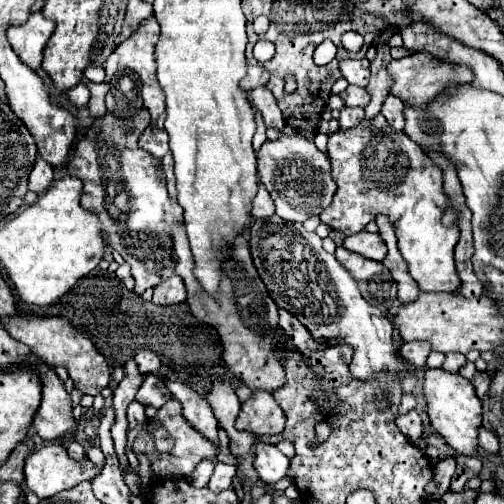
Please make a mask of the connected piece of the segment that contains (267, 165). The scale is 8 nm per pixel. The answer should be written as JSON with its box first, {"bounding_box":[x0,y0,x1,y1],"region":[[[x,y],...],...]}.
{"bounding_box":[258,136,336,222],"region":[[[282,136],[278,140],[266,140],[258,156],[258,172],[262,184],[268,188],[272,200],[276,202],[276,214],[284,220],[304,222],[310,216],[318,216],[330,206],[336,192],[336,182],[330,174],[330,160],[324,152],[308,142],[304,136]]]}

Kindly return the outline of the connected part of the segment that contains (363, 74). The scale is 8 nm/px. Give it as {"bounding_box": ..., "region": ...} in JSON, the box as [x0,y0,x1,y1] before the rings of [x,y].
{"bounding_box":[340,58,370,86],"region":[[[348,58],[348,60],[340,62],[340,72],[348,80],[348,84],[366,86],[368,84],[368,76],[370,76],[368,66],[370,66],[370,62],[366,58],[362,58],[362,60]]]}

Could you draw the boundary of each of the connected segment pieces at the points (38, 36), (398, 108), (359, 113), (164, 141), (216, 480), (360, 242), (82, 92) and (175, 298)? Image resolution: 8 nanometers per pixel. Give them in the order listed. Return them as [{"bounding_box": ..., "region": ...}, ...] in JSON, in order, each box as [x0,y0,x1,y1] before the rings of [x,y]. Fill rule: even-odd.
[{"bounding_box":[8,12,54,70],"region":[[[34,12],[26,20],[26,24],[8,28],[8,42],[10,42],[12,50],[18,54],[18,58],[26,66],[36,70],[42,66],[44,46],[48,44],[52,30],[54,30],[54,22],[44,18],[42,12]]]},{"bounding_box":[382,96,404,130],"region":[[[388,96],[382,106],[382,116],[394,130],[404,130],[404,102],[396,96]]]},{"bounding_box":[338,106,364,130],"region":[[[346,106],[346,108],[342,108],[340,118],[338,118],[340,130],[348,130],[352,126],[358,126],[362,120],[364,120],[364,110],[362,108],[348,108]]]},{"bounding_box":[138,123,169,159],"region":[[[152,123],[140,136],[138,146],[150,152],[155,158],[162,159],[169,151],[168,134],[164,129],[159,129],[155,123]]]},{"bounding_box":[208,462,236,494],"region":[[[218,462],[216,468],[214,468],[214,474],[212,474],[210,482],[208,482],[208,488],[218,494],[218,492],[222,492],[222,490],[226,490],[226,488],[232,486],[234,476],[236,476],[236,466],[234,464],[222,464],[222,462]]]},{"bounding_box":[342,230,386,260],"region":[[[364,230],[346,236],[342,246],[348,248],[350,252],[356,252],[356,254],[370,258],[370,260],[382,260],[386,256],[386,244],[380,238],[380,234],[370,234]]]},{"bounding_box":[66,86,90,108],"region":[[[74,86],[74,88],[66,90],[66,96],[68,96],[68,100],[70,100],[76,108],[84,108],[84,106],[88,106],[90,90],[88,90],[86,86]]]},{"bounding_box":[152,274,186,306],"region":[[[176,274],[154,288],[154,298],[152,298],[154,304],[168,306],[168,304],[180,304],[184,300],[186,300],[186,288]]]}]

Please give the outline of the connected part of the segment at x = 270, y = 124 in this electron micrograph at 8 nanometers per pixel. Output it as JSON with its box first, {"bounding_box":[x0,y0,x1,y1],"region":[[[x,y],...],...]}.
{"bounding_box":[250,88,286,130],"region":[[[256,88],[250,92],[250,104],[252,108],[256,108],[262,118],[264,118],[264,124],[266,128],[276,128],[276,130],[284,130],[286,128],[286,122],[282,118],[282,112],[272,96],[272,92],[268,88]]]}

